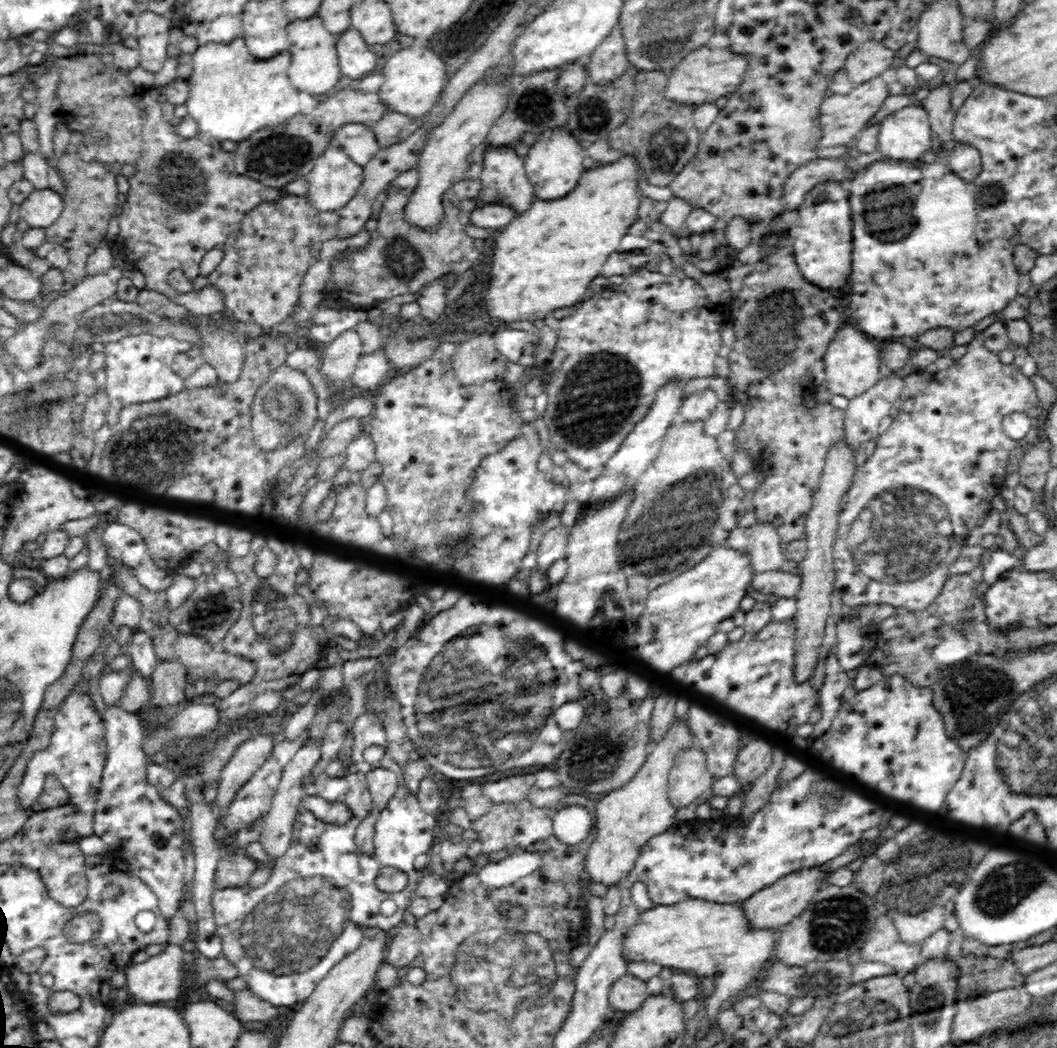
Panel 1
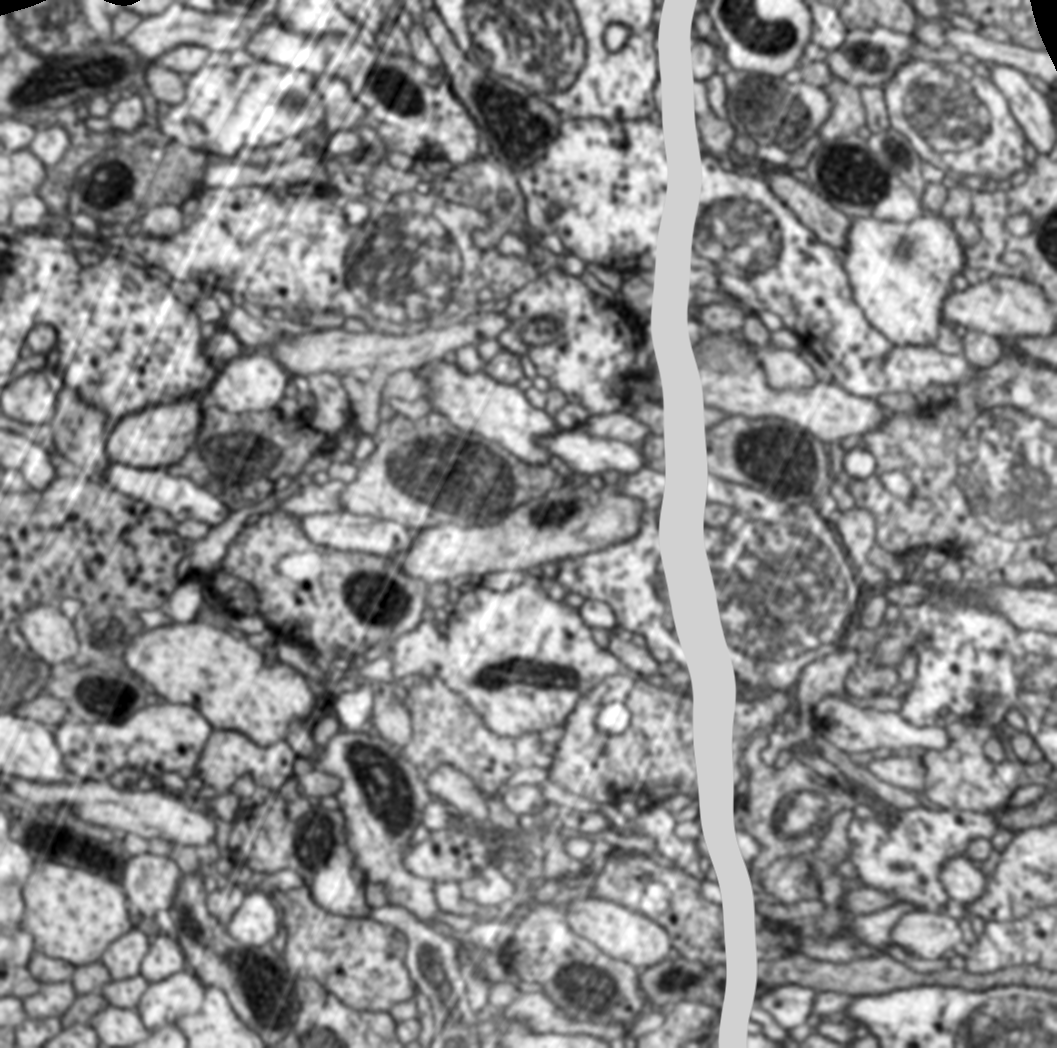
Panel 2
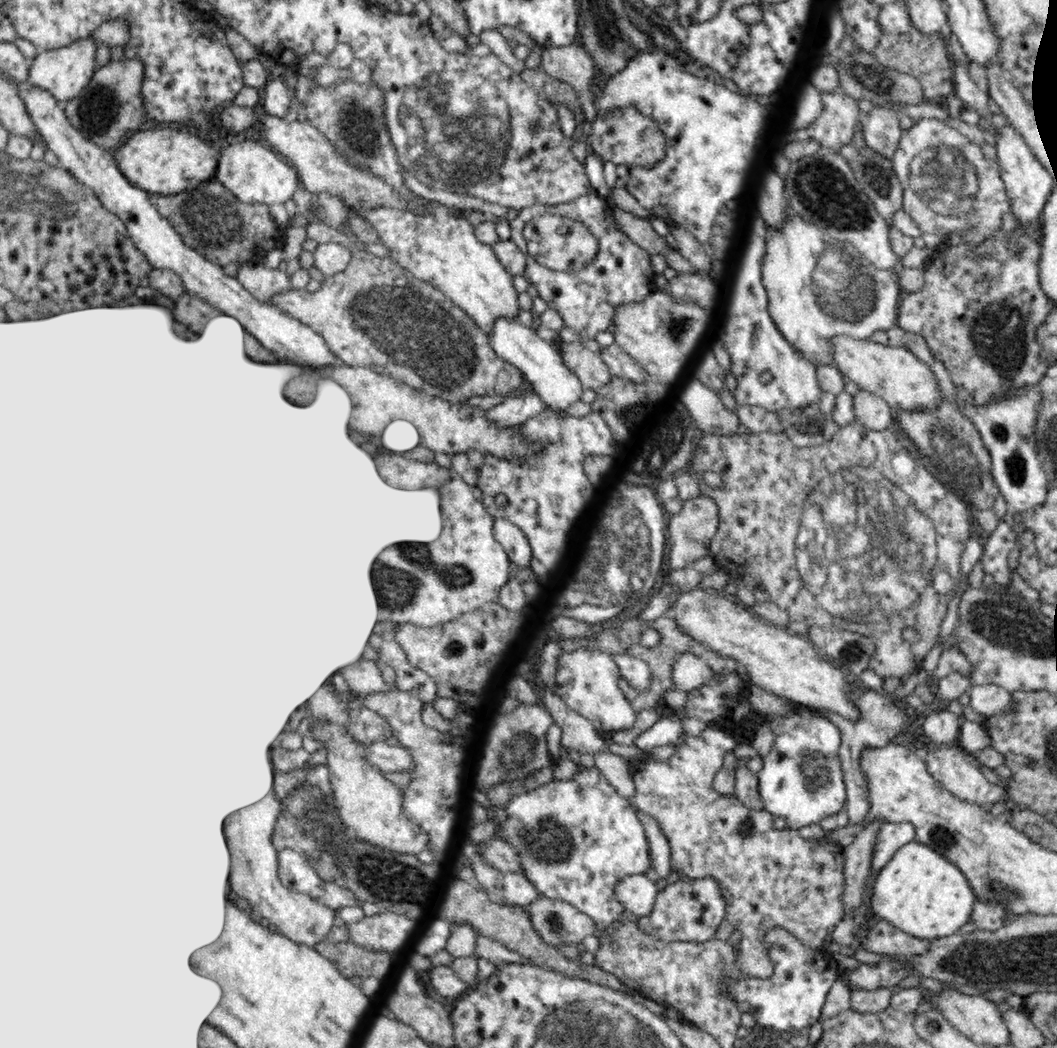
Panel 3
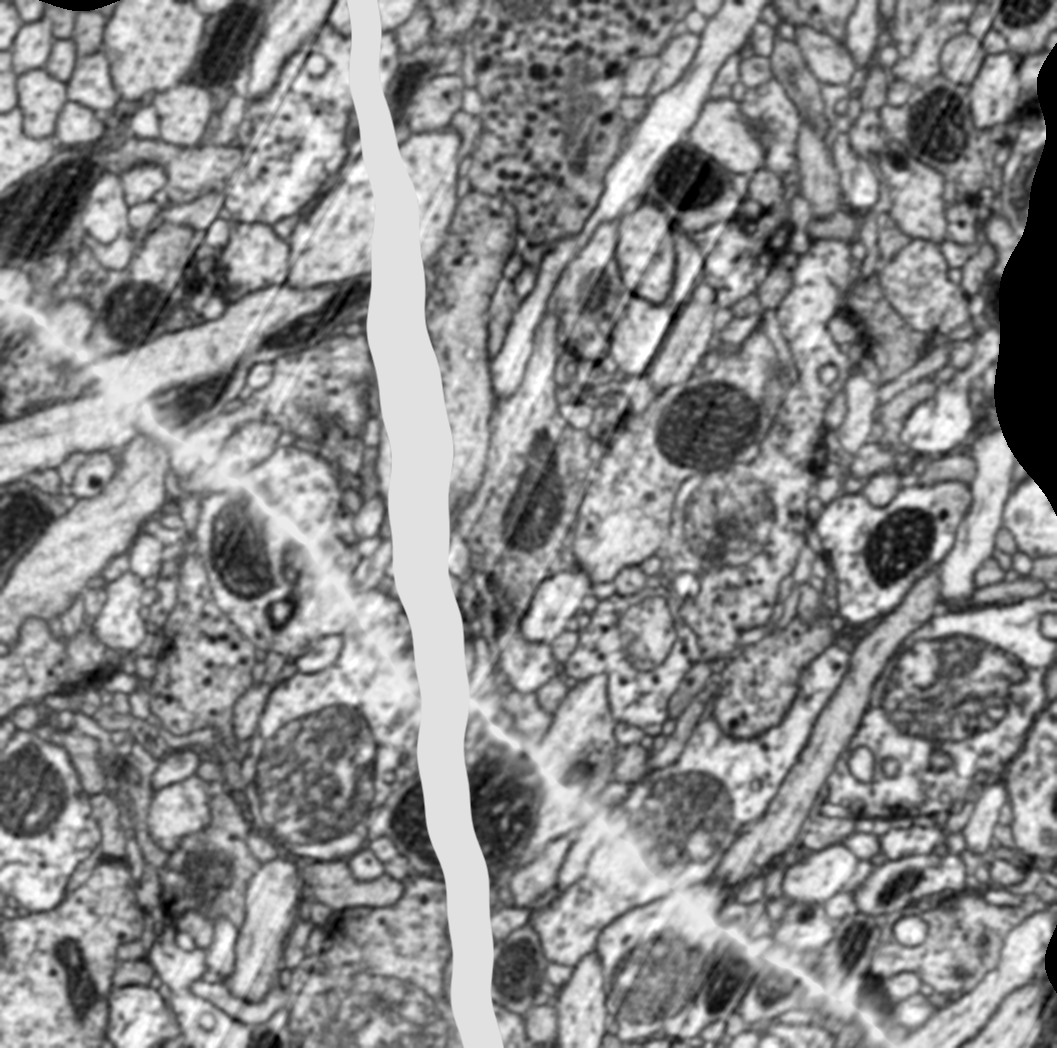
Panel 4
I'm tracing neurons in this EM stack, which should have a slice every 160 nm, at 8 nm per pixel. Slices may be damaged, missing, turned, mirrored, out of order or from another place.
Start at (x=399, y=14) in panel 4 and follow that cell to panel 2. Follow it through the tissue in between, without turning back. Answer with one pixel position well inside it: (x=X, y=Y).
(x=26, y=747)

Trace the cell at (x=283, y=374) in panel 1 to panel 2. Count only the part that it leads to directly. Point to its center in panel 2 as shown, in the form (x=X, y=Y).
(x=489, y=888)

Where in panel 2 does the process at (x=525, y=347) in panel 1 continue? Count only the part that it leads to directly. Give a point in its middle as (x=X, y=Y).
(x=354, y=708)

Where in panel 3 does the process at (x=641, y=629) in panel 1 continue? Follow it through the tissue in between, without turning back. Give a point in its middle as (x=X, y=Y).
(x=442, y=249)

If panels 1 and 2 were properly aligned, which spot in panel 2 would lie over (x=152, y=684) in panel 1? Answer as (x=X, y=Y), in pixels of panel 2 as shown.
(x=913, y=902)

